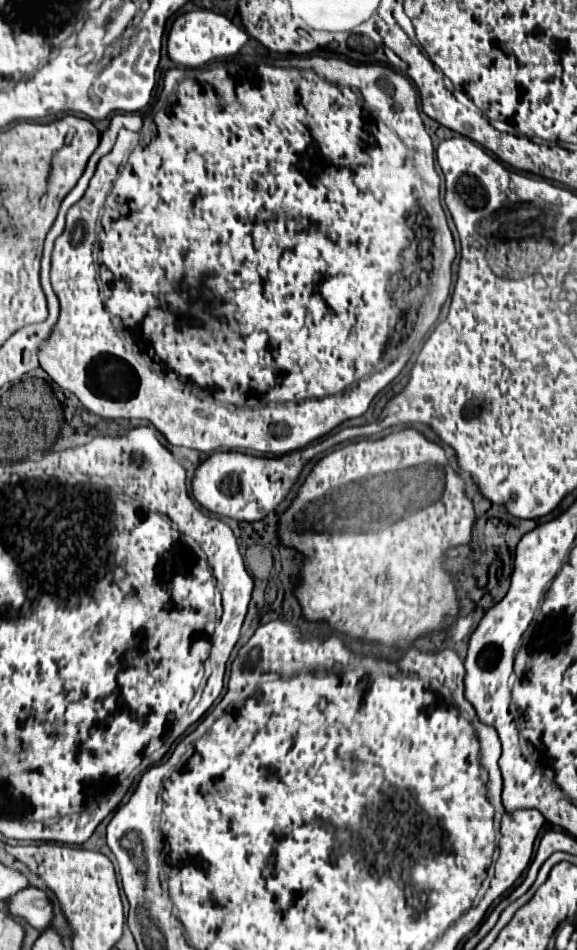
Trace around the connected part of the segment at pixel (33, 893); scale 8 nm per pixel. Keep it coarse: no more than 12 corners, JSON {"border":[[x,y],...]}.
{"border":[[36,888],[6,900],[6,912],[38,930],[52,920],[52,904]]}

